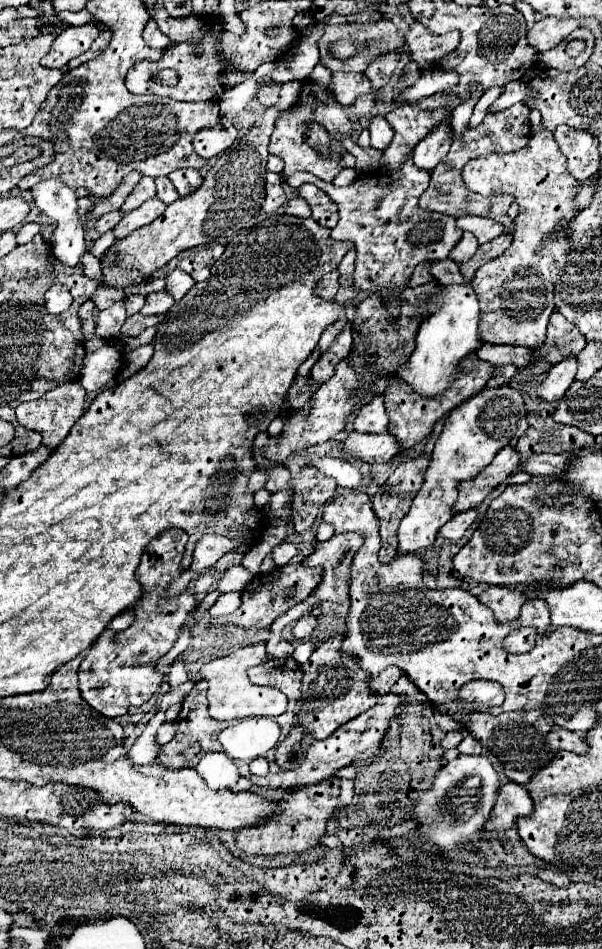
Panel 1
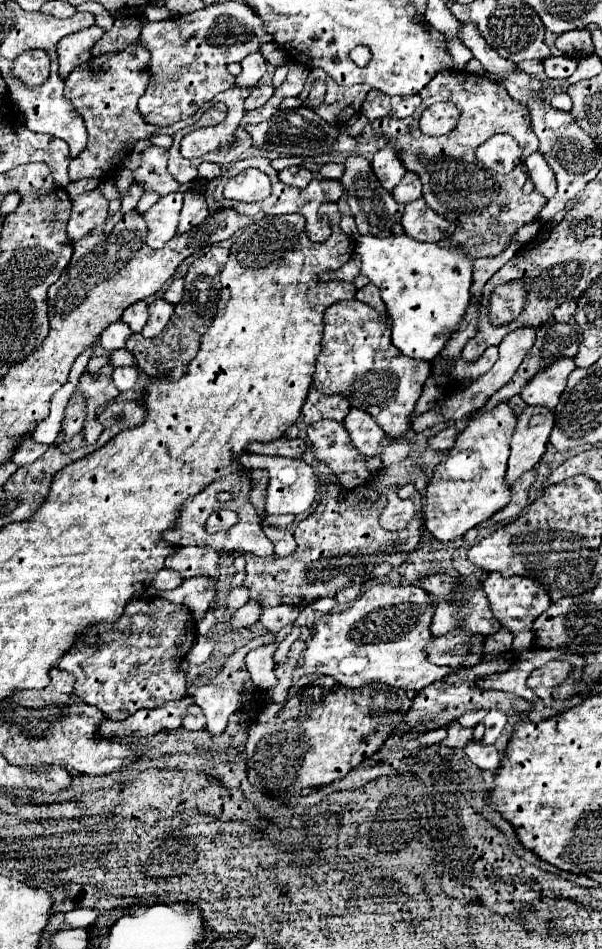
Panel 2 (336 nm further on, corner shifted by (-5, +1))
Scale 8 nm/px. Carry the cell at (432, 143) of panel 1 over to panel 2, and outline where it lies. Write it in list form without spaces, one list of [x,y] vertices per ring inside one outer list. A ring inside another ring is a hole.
[[[405,172],[403,180],[393,188],[393,196],[401,204],[407,204],[407,202],[413,202],[415,198],[421,198],[419,176],[415,172]]]

